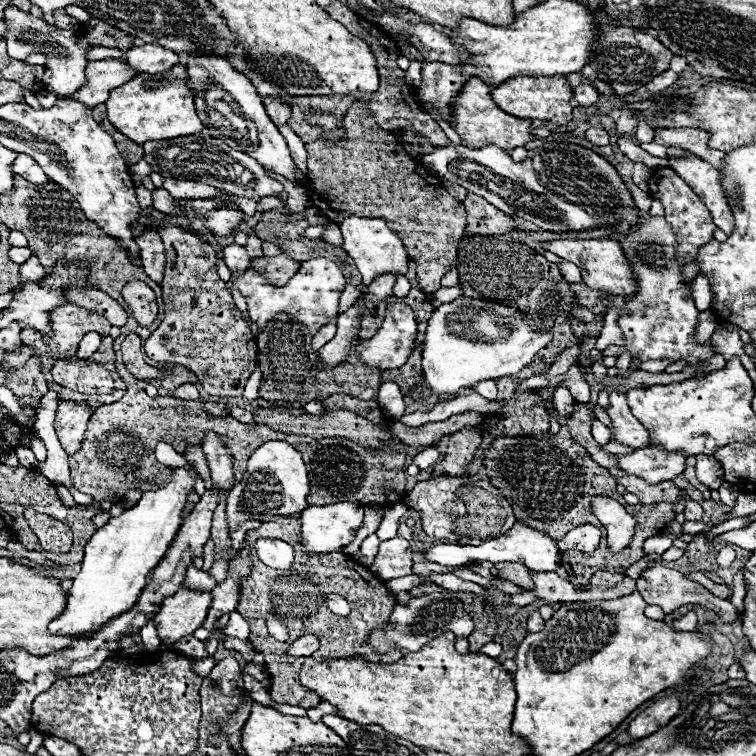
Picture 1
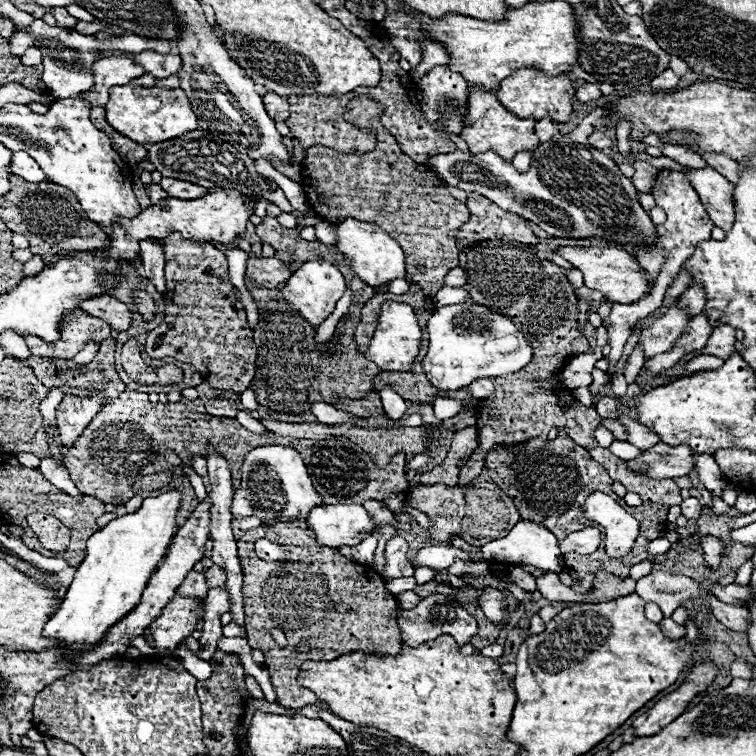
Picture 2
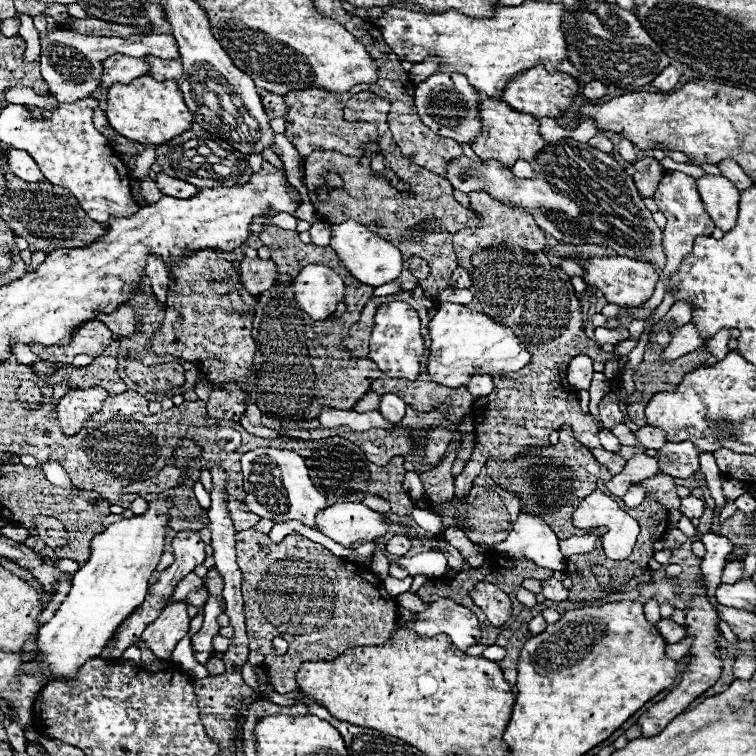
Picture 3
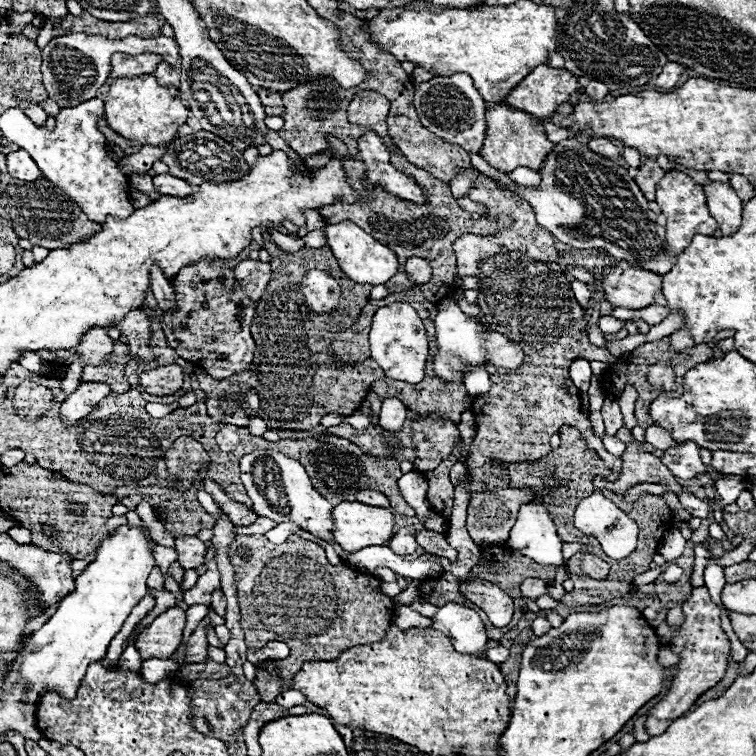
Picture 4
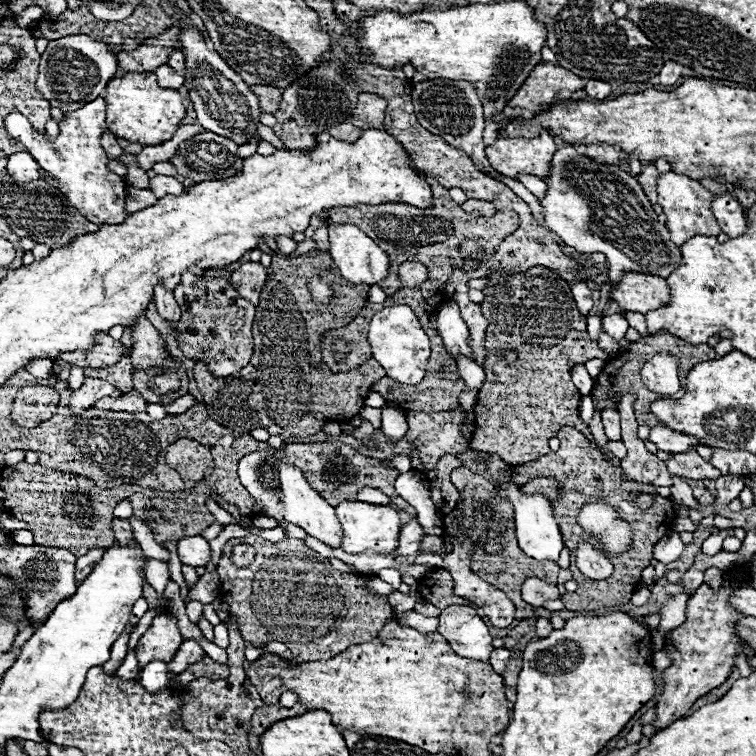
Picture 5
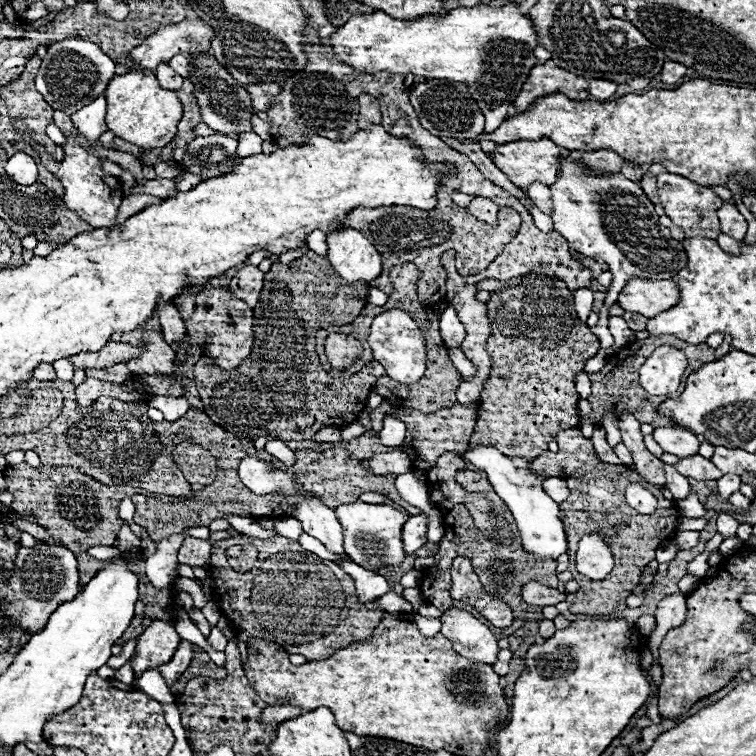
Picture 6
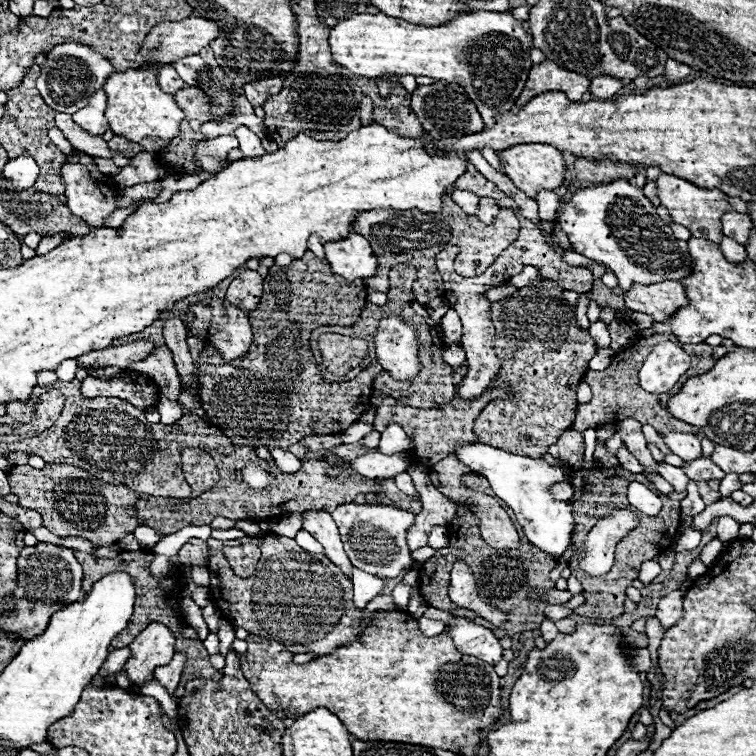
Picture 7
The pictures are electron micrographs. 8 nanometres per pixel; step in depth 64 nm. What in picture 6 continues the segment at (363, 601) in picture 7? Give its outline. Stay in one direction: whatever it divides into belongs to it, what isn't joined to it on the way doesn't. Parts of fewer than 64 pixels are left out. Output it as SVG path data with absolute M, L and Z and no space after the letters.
M336 560L336 564L354 578L356 582L356 592L360 600L376 600L382 594L386 594L388 590L392 590L392 586L388 584L388 580L376 572L364 570L362 566L354 564L354 562L340 562Z

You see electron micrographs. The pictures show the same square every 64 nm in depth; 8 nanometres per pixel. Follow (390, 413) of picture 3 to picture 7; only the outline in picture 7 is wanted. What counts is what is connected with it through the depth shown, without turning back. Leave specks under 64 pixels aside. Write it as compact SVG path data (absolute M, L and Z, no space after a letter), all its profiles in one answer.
M388 424L380 436L380 452L382 454L398 454L398 452L410 454L412 450L414 450L412 442L406 436L406 432L402 430L402 426Z

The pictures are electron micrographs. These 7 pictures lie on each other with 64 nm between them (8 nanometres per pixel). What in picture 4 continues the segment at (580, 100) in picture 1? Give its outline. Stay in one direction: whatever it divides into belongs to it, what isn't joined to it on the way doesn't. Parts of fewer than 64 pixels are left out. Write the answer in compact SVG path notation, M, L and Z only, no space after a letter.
M590 82L586 88L584 88L584 92L590 96L590 98L596 98L596 100L600 100L600 98L604 98L610 90L608 90L608 86L606 84L602 84L602 82Z

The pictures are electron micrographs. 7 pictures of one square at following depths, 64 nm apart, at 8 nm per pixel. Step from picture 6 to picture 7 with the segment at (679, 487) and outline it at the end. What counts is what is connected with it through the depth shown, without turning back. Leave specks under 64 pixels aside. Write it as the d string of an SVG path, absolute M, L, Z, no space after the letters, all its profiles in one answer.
M660 462L658 464L658 474L674 486L674 492L686 492L686 486L688 486L690 478L686 478L686 474L680 468L676 468L672 464L666 464L666 462Z

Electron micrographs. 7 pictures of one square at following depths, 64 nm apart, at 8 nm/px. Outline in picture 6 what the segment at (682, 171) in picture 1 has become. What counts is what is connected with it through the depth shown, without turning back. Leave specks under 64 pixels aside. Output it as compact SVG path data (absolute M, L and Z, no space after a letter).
M724 200L724 204L718 208L718 218L720 218L720 226L724 234L732 236L734 240L744 240L748 224L734 204Z

